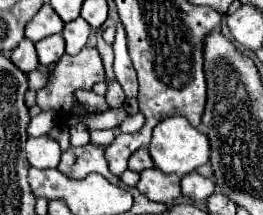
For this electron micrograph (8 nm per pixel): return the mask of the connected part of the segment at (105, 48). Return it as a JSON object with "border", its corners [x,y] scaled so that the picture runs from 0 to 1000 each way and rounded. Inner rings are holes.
{"border":[[[365,158],[365,214],[388,265],[388,284],[399,316],[403,367],[411,377],[433,377],[441,367],[441,349],[433,349],[433,330],[426,316],[430,279],[433,279],[433,247],[430,228],[418,209],[411,209],[388,177],[388,163]]]}

